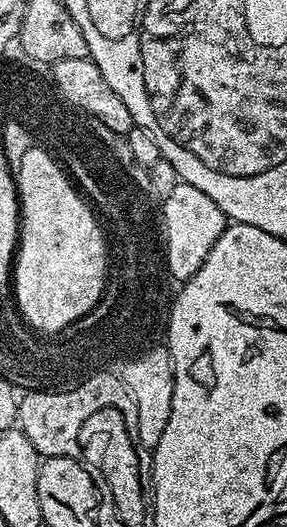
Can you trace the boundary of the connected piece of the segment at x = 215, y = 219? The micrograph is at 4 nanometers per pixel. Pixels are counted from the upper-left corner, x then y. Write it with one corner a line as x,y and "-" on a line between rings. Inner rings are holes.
178,181
170,190
170,194
161,199
163,205
162,238
165,240
165,271
168,276
186,281
191,279
201,269
205,257
209,257
209,249
221,237
228,227
227,214
213,201
213,197
201,193
201,189

